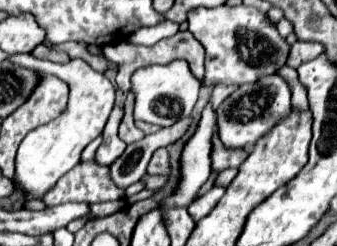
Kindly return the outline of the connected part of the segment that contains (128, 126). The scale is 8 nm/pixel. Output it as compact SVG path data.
M125 114L121 120L121 126L119 126L119 136L129 144L129 142L135 142L135 140L141 140L145 134L135 126L133 116Z

